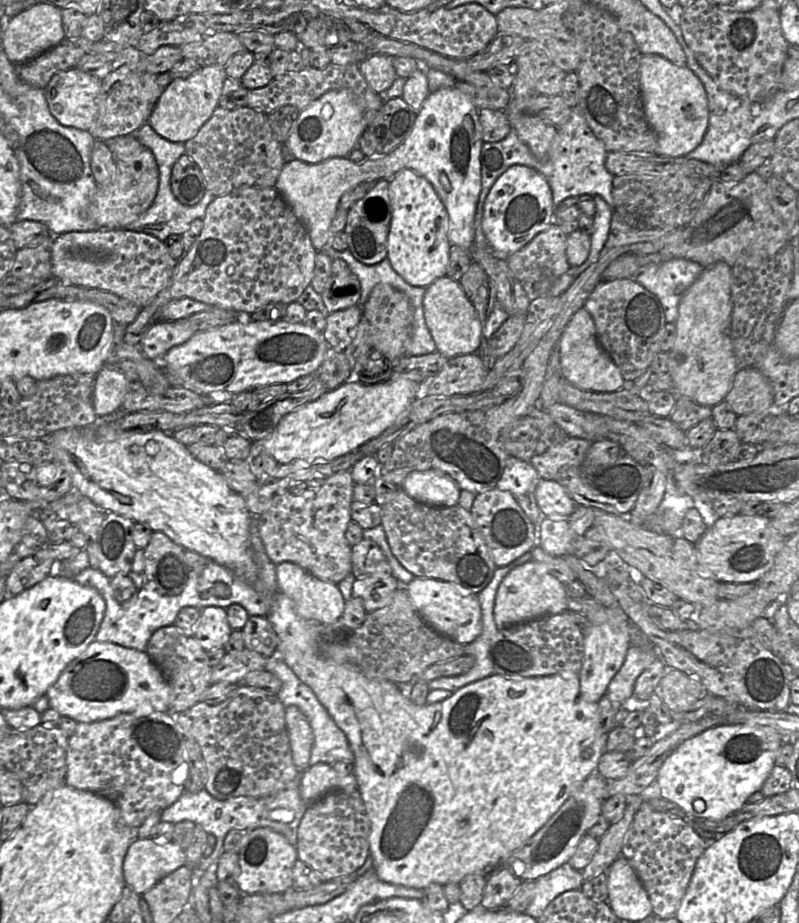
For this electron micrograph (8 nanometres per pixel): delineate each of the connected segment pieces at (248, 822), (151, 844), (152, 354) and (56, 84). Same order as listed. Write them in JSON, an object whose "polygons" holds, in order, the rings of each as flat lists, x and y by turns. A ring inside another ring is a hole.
{"polygons":[[[299,786,282,790,267,797,238,796,227,800,218,800,206,789,202,789,197,793,182,793,176,802,161,812,161,821,174,824,192,821,196,825,201,825,207,833,214,835,216,843,212,853,203,857,198,868,194,869,195,873,200,874,211,866,217,866,219,857,225,851,223,848,224,839,233,828,253,830,267,827,282,834,291,845,297,848,298,827,307,807,301,798]],[[137,838,128,847,123,861,126,886,143,895,183,865,186,853,176,842]],[[188,318,160,320,147,329,139,346,147,358,157,362,170,348,184,343,195,332]],[[77,67,55,73,44,88,47,105,52,116,64,126,88,130,98,113,101,81]]]}

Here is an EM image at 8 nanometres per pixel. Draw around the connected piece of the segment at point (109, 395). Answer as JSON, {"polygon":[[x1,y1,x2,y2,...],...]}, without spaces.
{"polygon":[[103,366,95,375,93,408,97,416,116,411,121,406,130,385,124,373,108,366]]}

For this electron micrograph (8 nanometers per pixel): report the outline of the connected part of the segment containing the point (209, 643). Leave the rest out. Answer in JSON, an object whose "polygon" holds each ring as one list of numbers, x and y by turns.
{"polygon":[[208,606,201,610,193,638,203,650,223,648,232,630,227,622,226,609]]}

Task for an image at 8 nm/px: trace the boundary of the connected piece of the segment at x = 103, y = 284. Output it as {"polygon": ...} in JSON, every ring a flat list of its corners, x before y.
{"polygon":[[129,229,67,232,54,236,53,240,51,265,54,278,63,284,114,293,141,309,169,285,178,263,164,241]]}

